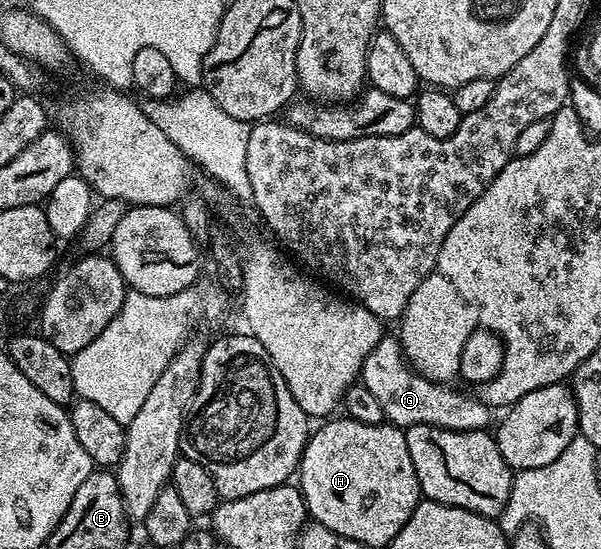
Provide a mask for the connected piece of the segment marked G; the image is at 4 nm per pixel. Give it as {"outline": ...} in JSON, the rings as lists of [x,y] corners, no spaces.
{"outline":[[[384,335],[372,347],[372,351],[364,359],[360,374],[361,384],[372,391],[373,397],[377,399],[382,408],[382,416],[391,425],[399,427],[409,427],[411,425],[435,425],[441,429],[455,429],[456,431],[472,431],[473,429],[485,430],[486,424],[490,421],[491,410],[483,401],[479,401],[477,396],[461,393],[449,384],[441,381],[429,381],[424,375],[420,375],[410,366],[409,361],[402,354],[402,344],[397,336]]]}

